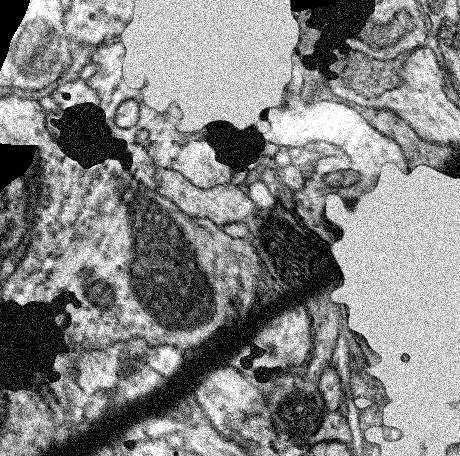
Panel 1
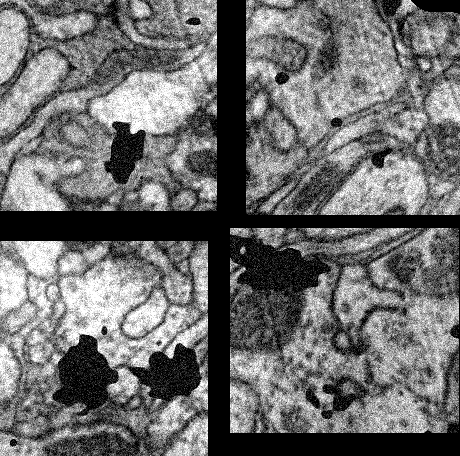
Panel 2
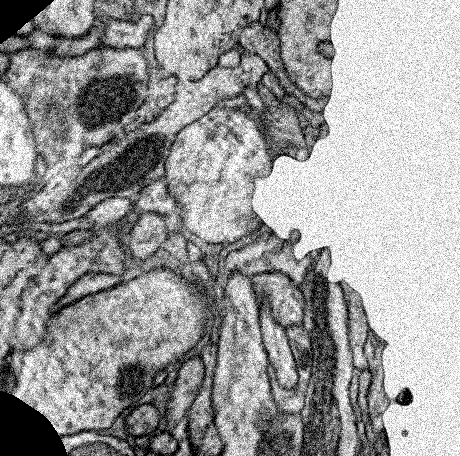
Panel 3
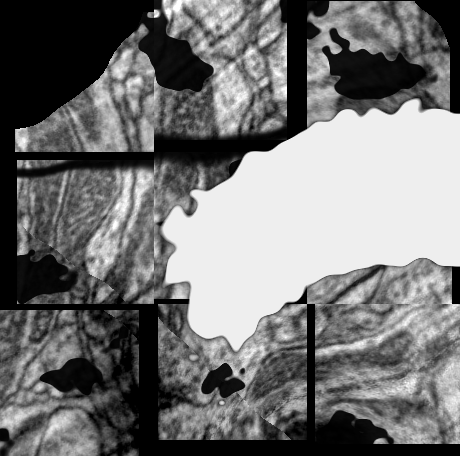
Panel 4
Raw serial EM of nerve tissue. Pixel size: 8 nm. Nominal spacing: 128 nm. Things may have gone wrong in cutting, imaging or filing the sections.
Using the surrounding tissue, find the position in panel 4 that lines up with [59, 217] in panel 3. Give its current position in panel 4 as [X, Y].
[404, 332]

